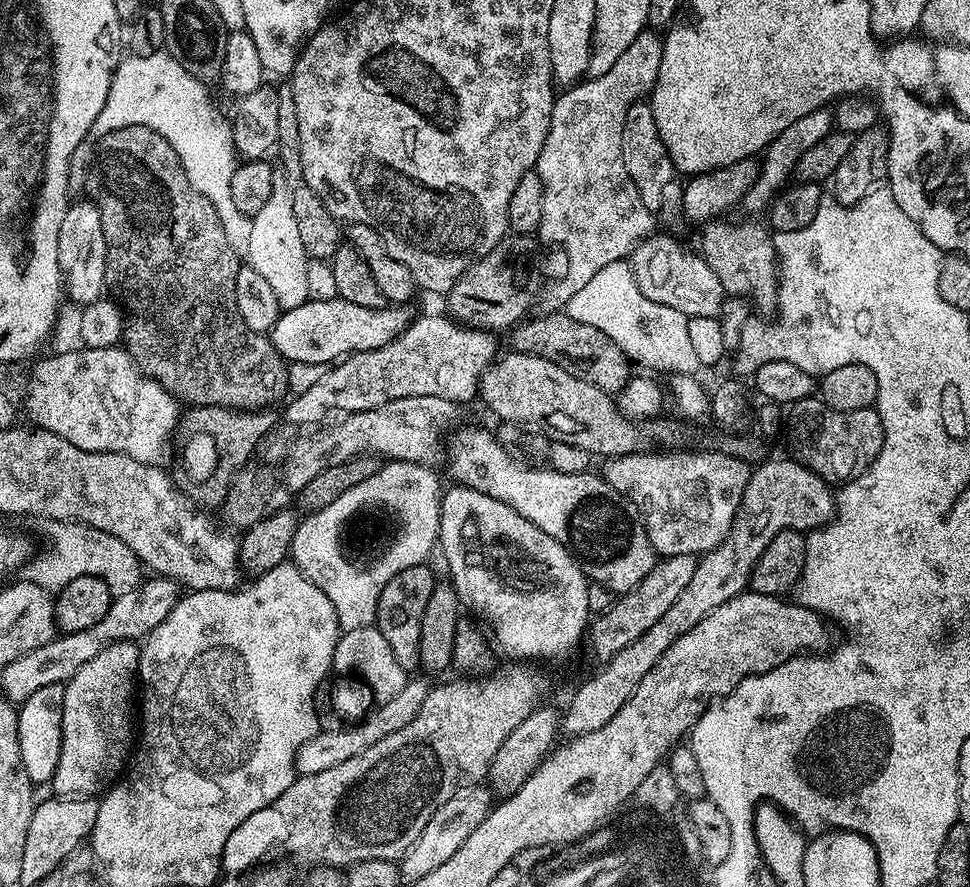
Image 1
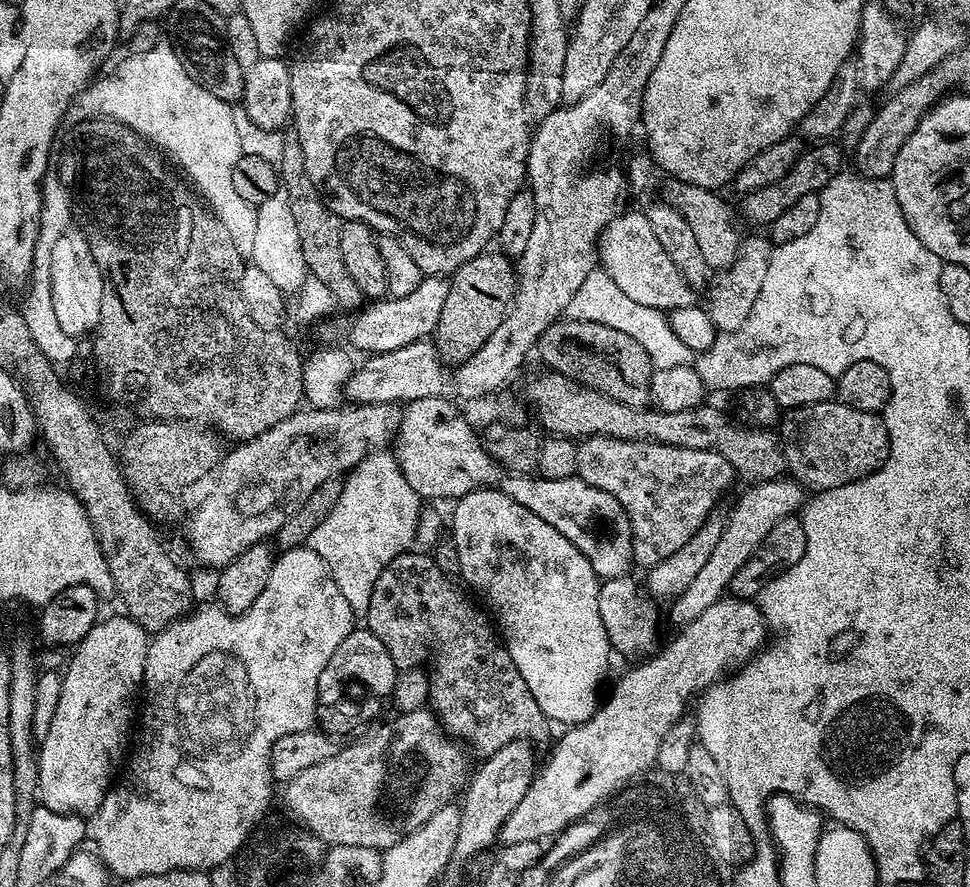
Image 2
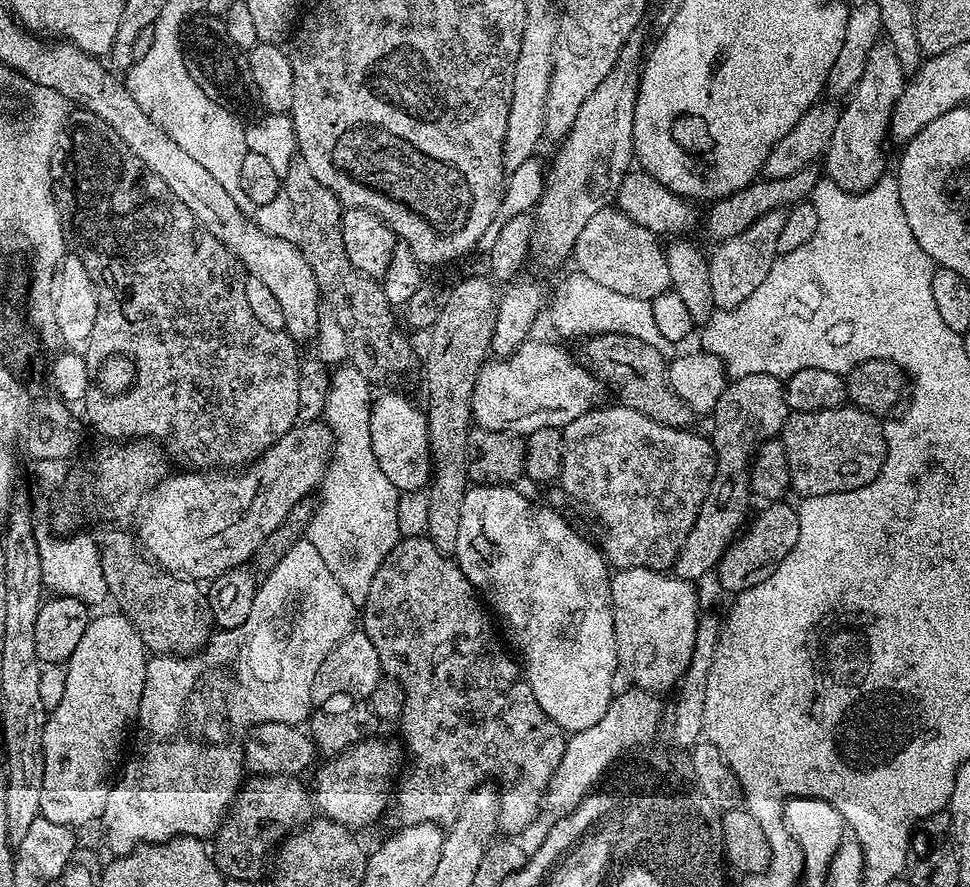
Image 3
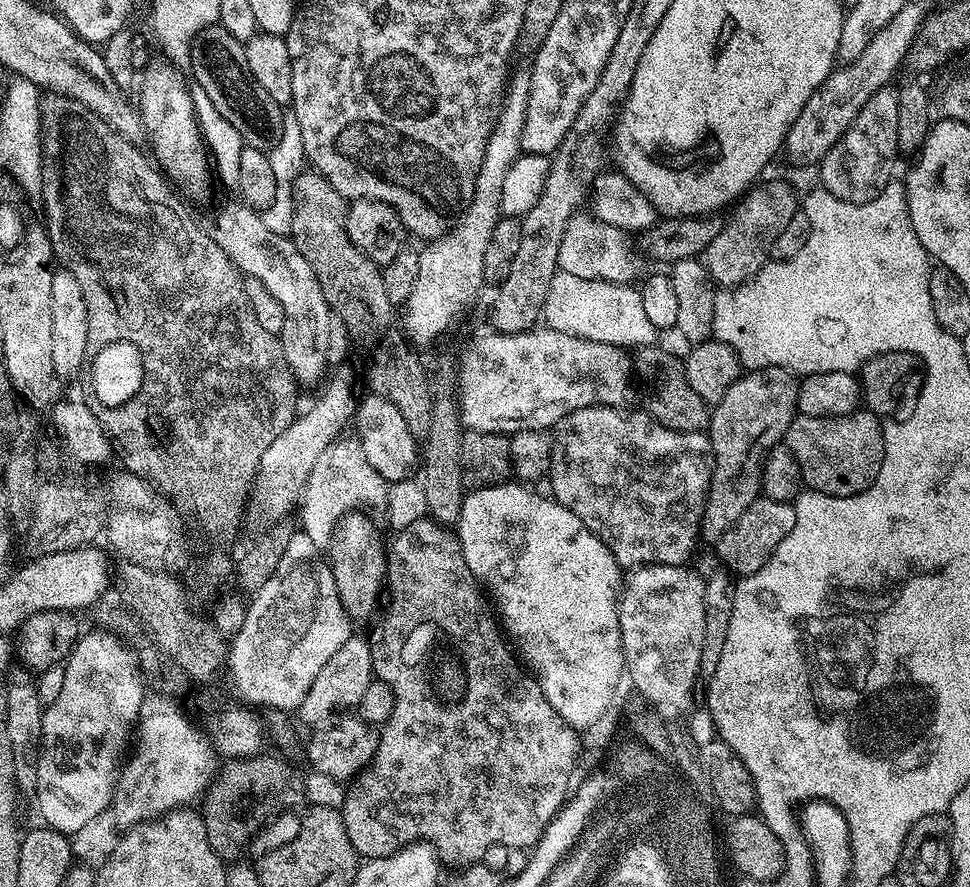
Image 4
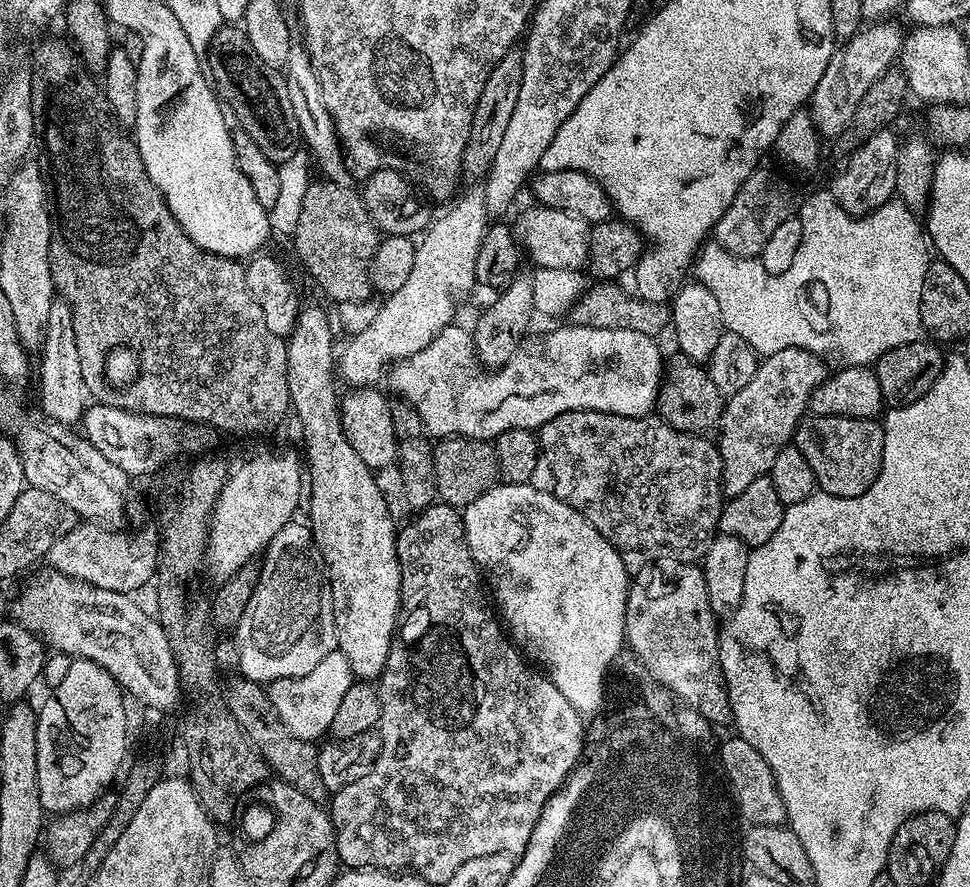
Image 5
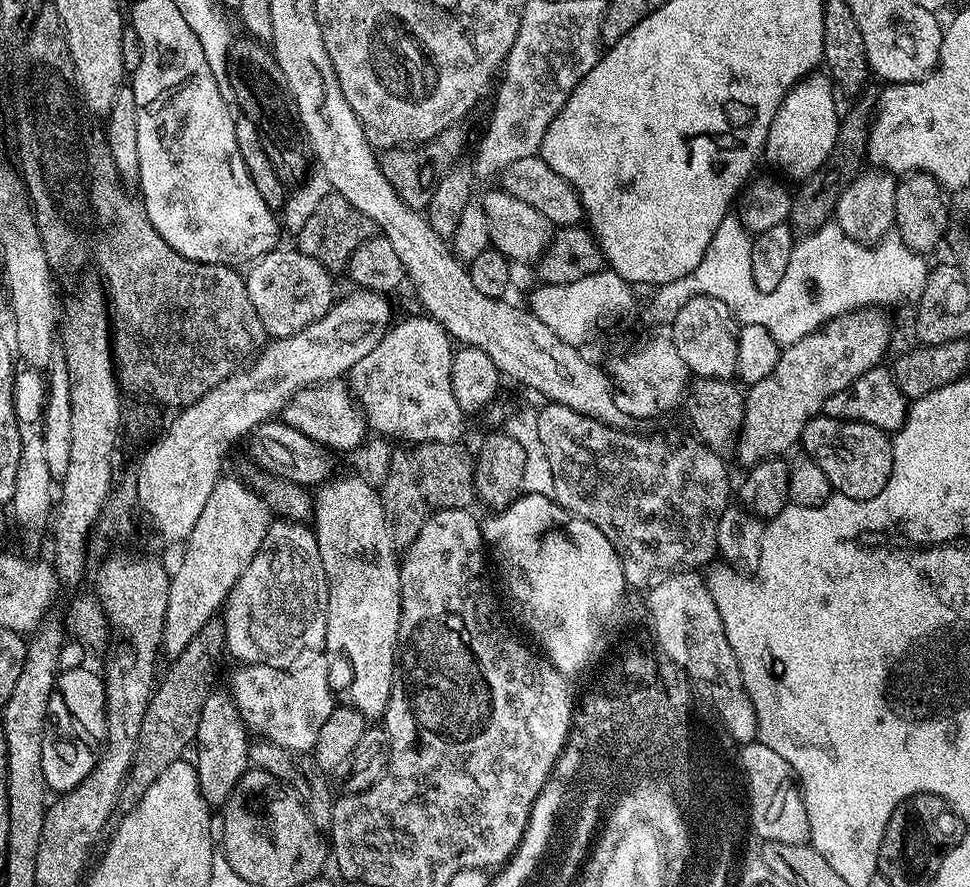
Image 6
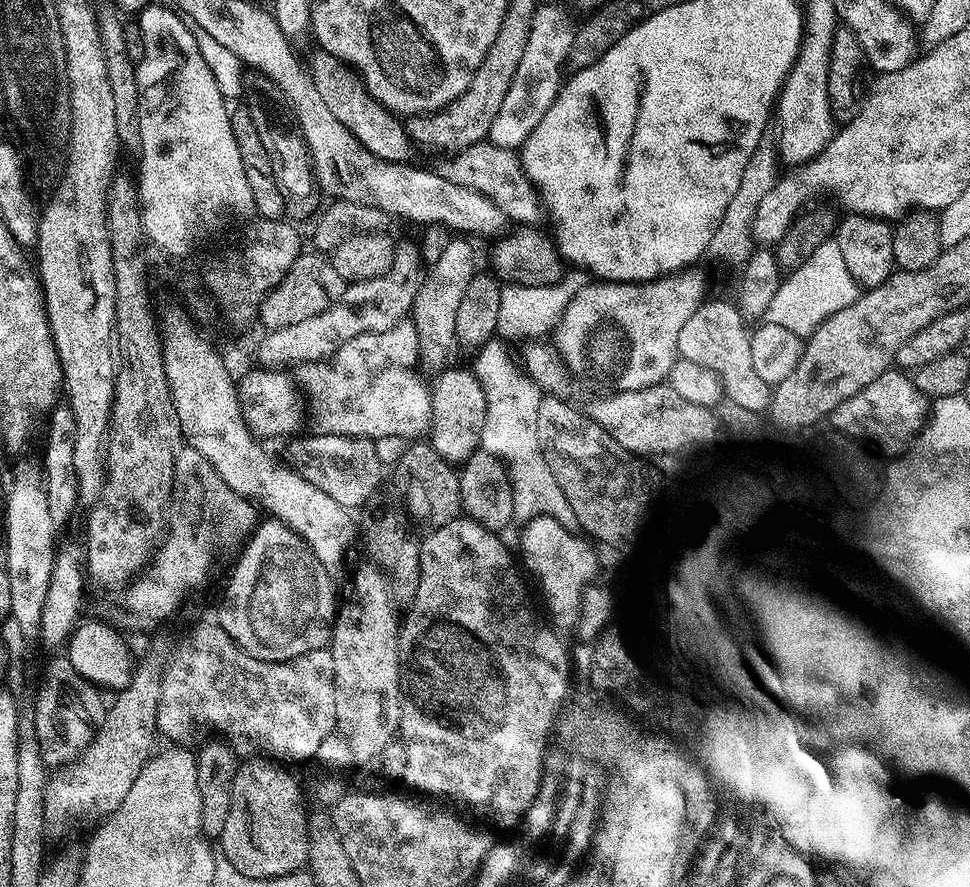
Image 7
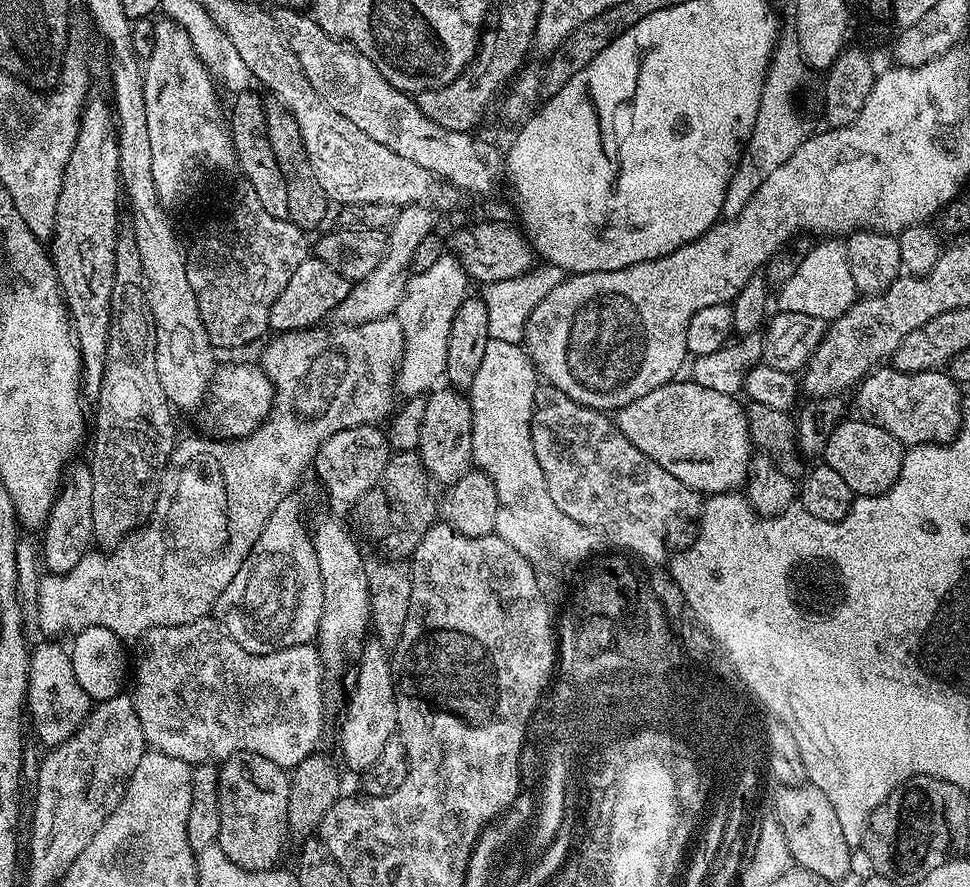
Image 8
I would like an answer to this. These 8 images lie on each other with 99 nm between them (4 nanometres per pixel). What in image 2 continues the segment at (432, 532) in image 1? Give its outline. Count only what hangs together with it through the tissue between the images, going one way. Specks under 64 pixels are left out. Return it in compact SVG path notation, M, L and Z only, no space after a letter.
M372 450L343 477L344 485L326 522L310 534L307 547L313 548L326 562L338 590L342 590L353 613L367 613L370 594L378 574L395 556L413 547L422 511L420 495L410 488L410 482L397 466L396 459L384 450Z

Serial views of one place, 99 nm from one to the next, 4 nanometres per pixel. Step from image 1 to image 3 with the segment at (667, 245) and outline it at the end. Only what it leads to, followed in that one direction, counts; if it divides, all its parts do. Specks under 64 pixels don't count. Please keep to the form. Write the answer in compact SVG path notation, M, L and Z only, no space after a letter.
M609 206L582 226L574 249L575 267L610 290L651 301L672 286L668 259L664 257L662 244L656 240L659 240L657 233L646 226L638 226L624 212Z

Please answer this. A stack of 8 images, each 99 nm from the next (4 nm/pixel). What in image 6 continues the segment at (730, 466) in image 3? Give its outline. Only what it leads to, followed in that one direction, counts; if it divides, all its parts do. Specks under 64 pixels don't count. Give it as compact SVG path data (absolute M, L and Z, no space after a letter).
M879 307L857 308L855 312L847 312L827 320L817 332L811 332L802 337L798 342L787 345L778 358L778 366L762 378L762 382L751 385L744 397L744 425L740 428L734 449L735 459L740 459L744 466L755 466L761 460L771 460L783 457L784 451L791 444L800 444L800 436L804 432L806 422L815 416L821 415L826 398L830 394L838 394L850 386L866 370L881 367L884 355L888 352L888 343L892 340L892 328L888 325L887 311Z

